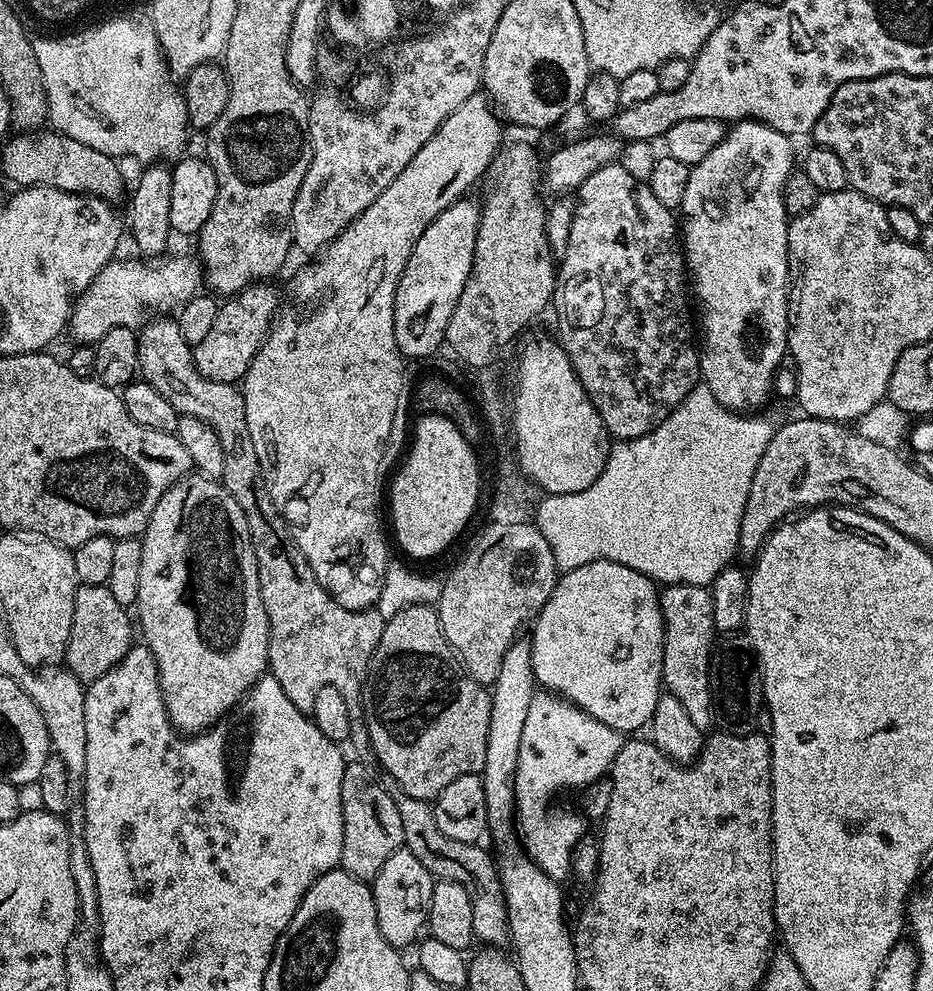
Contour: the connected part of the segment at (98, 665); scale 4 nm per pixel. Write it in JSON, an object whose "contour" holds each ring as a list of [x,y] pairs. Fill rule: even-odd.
{"contour":[[[80,584],[77,587],[76,597],[74,598],[74,622],[70,626],[70,638],[64,651],[63,663],[68,671],[74,673],[85,685],[93,684],[95,680],[105,676],[118,662],[122,662],[122,658],[134,646],[134,640],[132,640],[134,620],[130,612],[130,617],[128,617],[128,612],[129,609],[118,603],[114,594],[110,594],[110,590],[105,585]]]}

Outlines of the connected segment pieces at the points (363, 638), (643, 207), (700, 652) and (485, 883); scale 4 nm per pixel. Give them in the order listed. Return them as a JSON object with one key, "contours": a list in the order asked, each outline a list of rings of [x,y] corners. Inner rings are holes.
{"contours":[[[[175,319],[152,320],[144,329],[139,329],[140,366],[139,371],[147,383],[162,394],[174,406],[174,410],[186,416],[206,420],[218,434],[224,451],[224,488],[242,506],[242,514],[246,514],[246,522],[250,526],[250,538],[254,546],[254,554],[258,562],[258,578],[262,602],[266,606],[268,625],[270,626],[270,642],[268,643],[267,671],[282,686],[286,698],[290,698],[298,706],[298,710],[311,714],[314,710],[314,694],[322,690],[322,686],[348,684],[352,680],[352,672],[360,672],[360,668],[368,668],[368,659],[378,646],[378,638],[382,638],[385,617],[375,607],[365,608],[363,612],[346,610],[318,582],[314,570],[306,562],[306,558],[298,550],[292,540],[288,525],[280,517],[268,491],[264,489],[264,481],[260,471],[260,459],[254,450],[254,442],[250,438],[250,430],[246,422],[246,406],[244,393],[235,383],[211,381],[203,377],[195,366],[193,349],[182,338],[182,330]]],[[[620,163],[607,164],[602,166],[602,170],[598,170],[594,174],[590,174],[590,178],[586,178],[586,182],[582,182],[582,186],[578,190],[578,195],[574,200],[576,209],[574,210],[574,223],[570,226],[570,246],[566,246],[566,254],[562,257],[558,264],[558,304],[560,300],[560,333],[558,339],[561,346],[566,350],[566,354],[570,358],[570,362],[574,366],[574,370],[578,374],[578,378],[582,382],[582,386],[586,390],[586,394],[590,398],[590,402],[594,406],[594,410],[598,410],[598,414],[602,418],[602,422],[606,426],[609,437],[615,438],[617,441],[633,440],[642,434],[646,434],[650,430],[654,430],[670,415],[676,407],[686,398],[686,394],[690,394],[690,390],[694,390],[696,385],[701,383],[700,378],[700,354],[698,351],[697,341],[692,341],[692,332],[694,336],[694,316],[688,313],[688,300],[690,304],[690,296],[686,291],[686,261],[681,245],[678,243],[678,220],[674,217],[673,209],[662,206],[662,202],[658,202],[658,198],[654,198],[654,194],[648,188],[647,183],[641,182],[638,178],[632,177],[627,170],[622,170]]],[[[669,584],[660,592],[660,609],[664,619],[663,687],[667,695],[678,698],[678,702],[682,702],[682,707],[686,709],[688,717],[694,721],[694,726],[702,730],[711,729],[714,717],[708,667],[714,641],[718,636],[714,626],[714,602],[711,591],[705,586]]],[[[403,794],[396,796],[398,814],[402,814],[404,847],[436,880],[458,882],[470,894],[474,906],[474,934],[484,946],[504,946],[509,943],[508,911],[504,906],[504,888],[498,877],[498,866],[488,857],[488,852],[479,843],[454,842],[438,830],[438,822],[432,813],[433,805],[426,800],[410,798]]]]}

